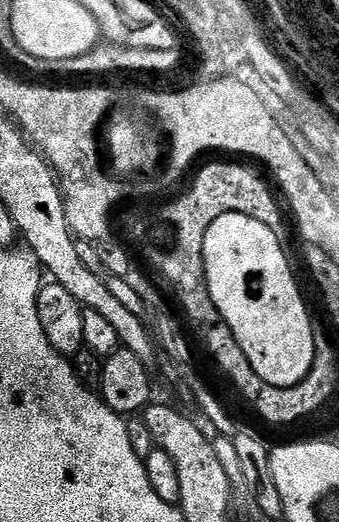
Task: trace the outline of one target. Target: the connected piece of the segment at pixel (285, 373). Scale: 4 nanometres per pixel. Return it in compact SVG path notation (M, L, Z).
M224 214L207 228L207 236L201 240L201 260L205 271L204 289L213 301L223 321L229 325L228 333L239 344L249 367L260 376L261 381L287 388L299 384L311 372L315 360L315 323L309 319L309 310L301 299L301 290L293 279L286 247L259 220L251 220L246 214Z

